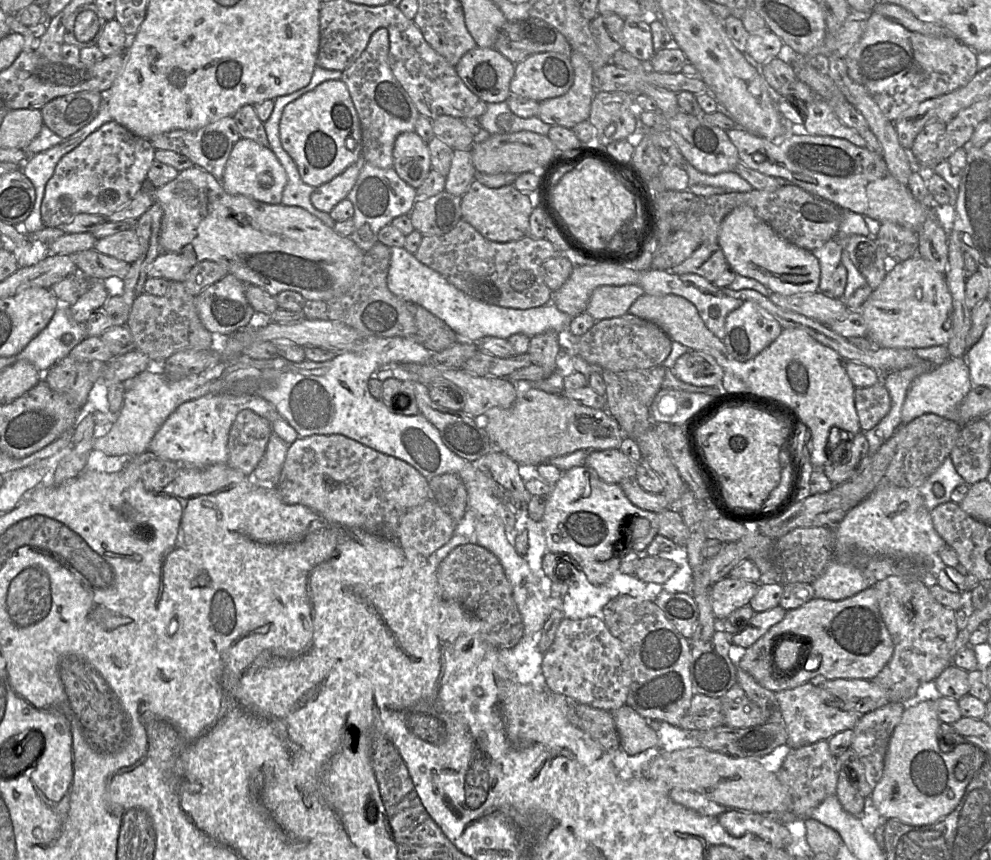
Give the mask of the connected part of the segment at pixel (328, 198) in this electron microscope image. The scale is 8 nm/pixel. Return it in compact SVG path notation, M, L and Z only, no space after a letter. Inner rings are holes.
M360 157L343 173L314 188L310 197L313 207L321 212L329 213L341 200L347 198L364 163L362 157Z

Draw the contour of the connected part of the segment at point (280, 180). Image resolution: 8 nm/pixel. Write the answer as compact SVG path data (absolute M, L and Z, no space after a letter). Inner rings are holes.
M240 138L226 162L221 184L230 195L244 195L262 203L276 205L282 199L286 173L270 148Z

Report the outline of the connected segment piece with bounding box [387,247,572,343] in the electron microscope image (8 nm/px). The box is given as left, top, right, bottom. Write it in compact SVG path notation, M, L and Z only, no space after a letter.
M391 247L390 266L387 274L387 287L391 293L404 301L418 304L441 319L451 330L466 342L477 343L487 337L508 339L513 334L524 334L529 338L542 334L548 330L557 333L568 333L568 325L572 317L561 312L552 302L544 306L529 309L511 309L480 302L447 282L440 274L420 263L413 254L403 247Z

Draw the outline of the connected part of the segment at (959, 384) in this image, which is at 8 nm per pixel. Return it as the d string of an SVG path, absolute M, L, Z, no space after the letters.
M950 357L944 364L933 367L912 381L902 406L902 424L909 423L923 414L932 413L963 425L958 408L972 387L966 357Z

